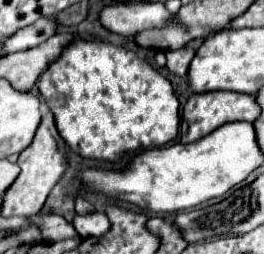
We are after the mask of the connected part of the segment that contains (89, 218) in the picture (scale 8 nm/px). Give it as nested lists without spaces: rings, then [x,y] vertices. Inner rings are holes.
[[[93,212],[93,214],[87,214],[87,216],[75,214],[73,224],[75,224],[77,232],[79,232],[83,238],[103,236],[103,234],[109,232],[109,228],[111,228],[111,222],[109,222],[107,214],[103,214],[103,212]]]

